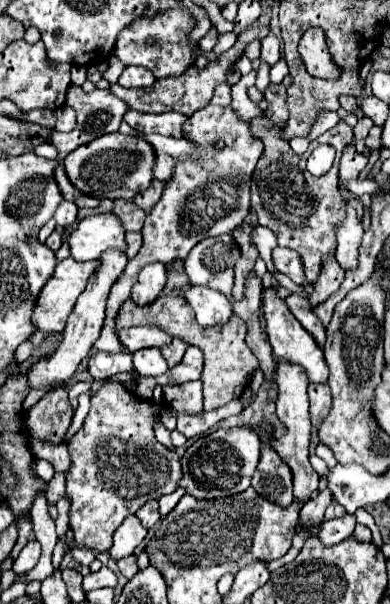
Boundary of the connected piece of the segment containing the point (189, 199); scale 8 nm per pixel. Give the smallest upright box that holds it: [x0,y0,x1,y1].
[95,106,263,352]

